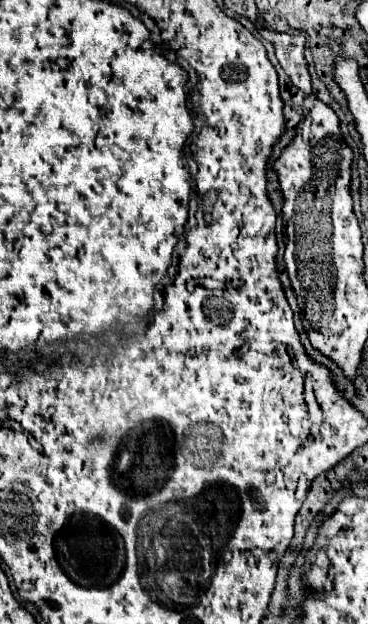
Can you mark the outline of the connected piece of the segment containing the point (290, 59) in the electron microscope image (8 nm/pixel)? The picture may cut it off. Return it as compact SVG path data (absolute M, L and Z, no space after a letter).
M260 28L262 38L266 38L268 42L272 42L274 50L276 50L276 58L280 62L280 66L284 68L284 72L290 76L292 84L304 92L308 92L308 96L312 96L310 92L310 74L306 68L306 60L304 60L304 36L292 36L292 34L278 34L274 30L268 28Z

